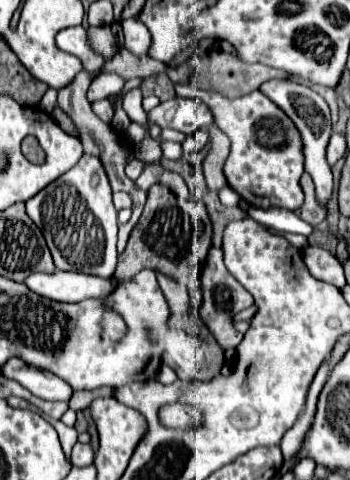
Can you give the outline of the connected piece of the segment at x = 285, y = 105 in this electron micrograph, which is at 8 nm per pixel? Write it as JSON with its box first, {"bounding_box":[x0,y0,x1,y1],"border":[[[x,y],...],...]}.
{"bounding_box":[259,79,333,205],"border":[[[271,79],[265,81],[259,87],[277,107],[281,107],[285,111],[285,115],[295,123],[301,141],[303,141],[303,159],[305,159],[305,173],[311,175],[315,189],[317,189],[317,199],[321,203],[327,205],[331,191],[333,191],[333,177],[331,177],[331,169],[325,161],[325,149],[327,149],[327,141],[331,137],[331,115],[329,115],[329,107],[325,103],[325,99],[321,95],[317,95],[311,87],[295,83],[295,81],[281,81],[281,79]]]}

